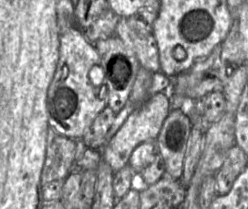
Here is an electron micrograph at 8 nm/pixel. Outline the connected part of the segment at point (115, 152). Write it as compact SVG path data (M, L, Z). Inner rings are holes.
M158 92L149 96L129 115L114 137L101 149L102 159L114 173L128 164L138 145L156 140L171 109L172 97Z

